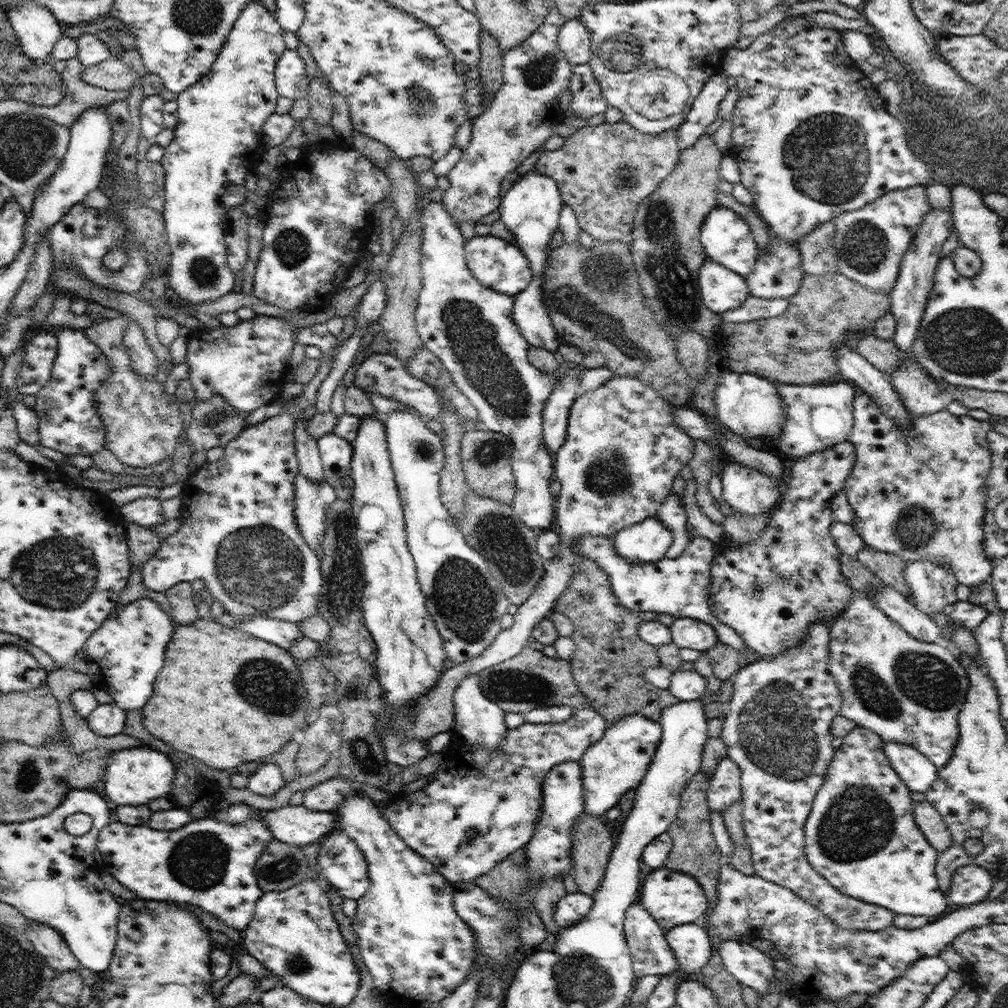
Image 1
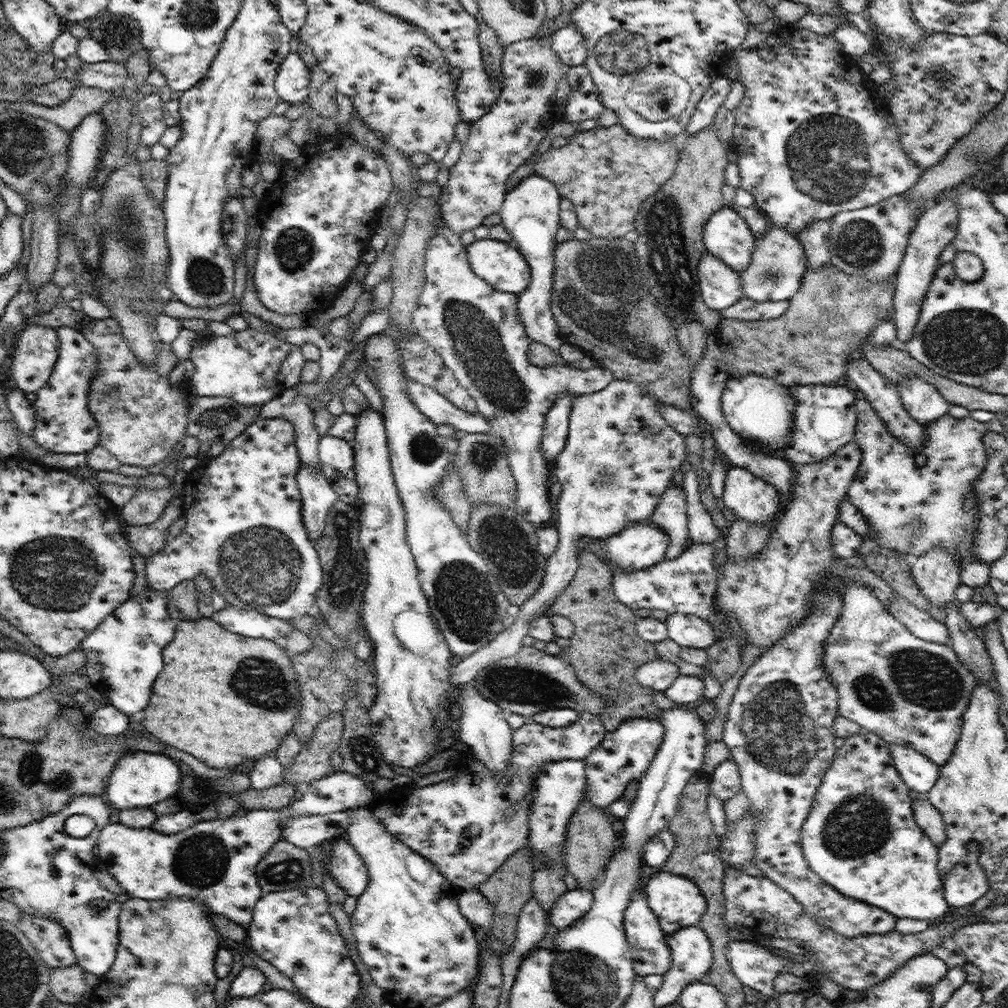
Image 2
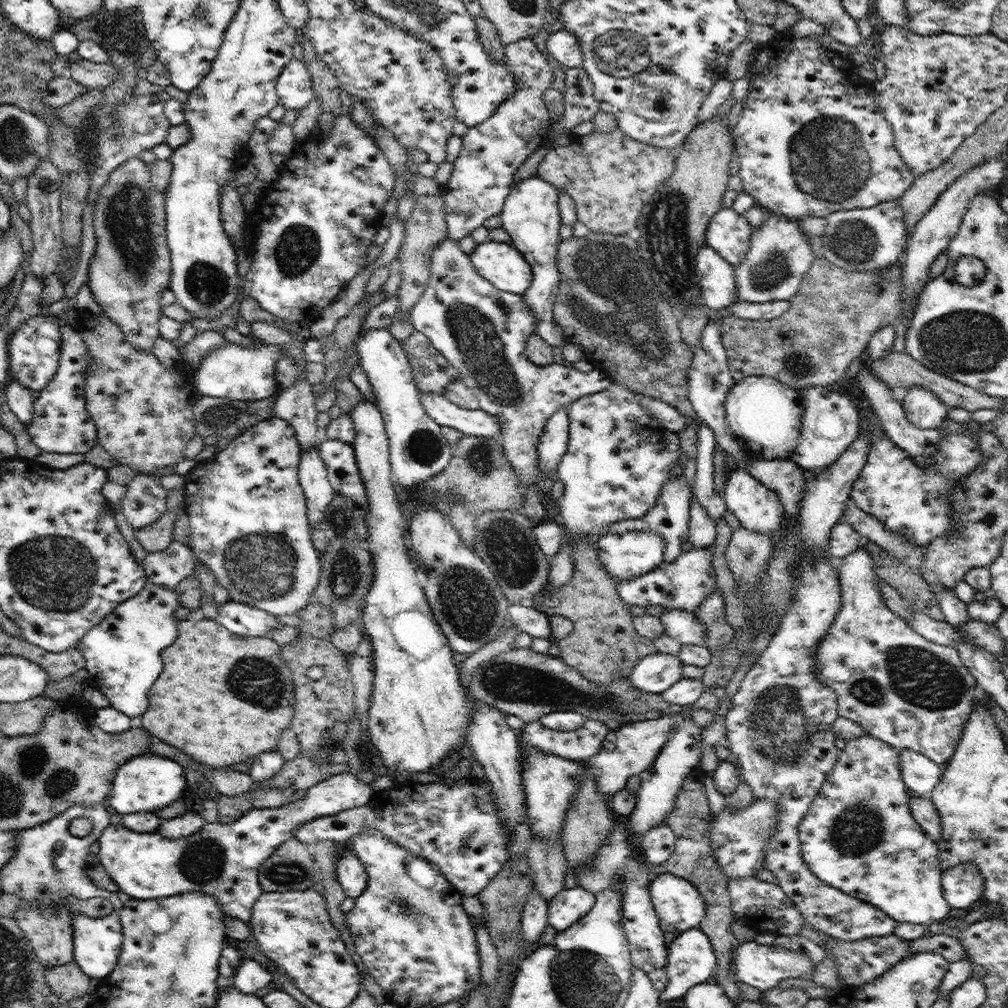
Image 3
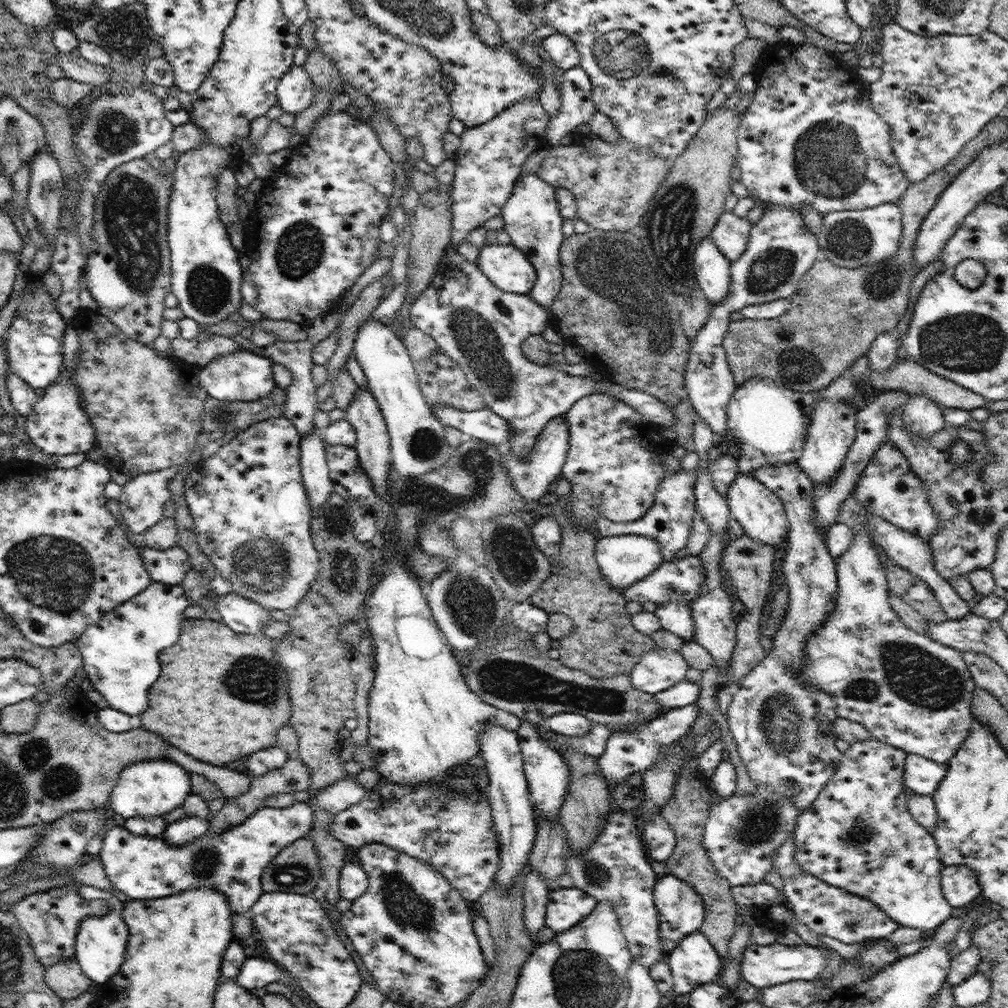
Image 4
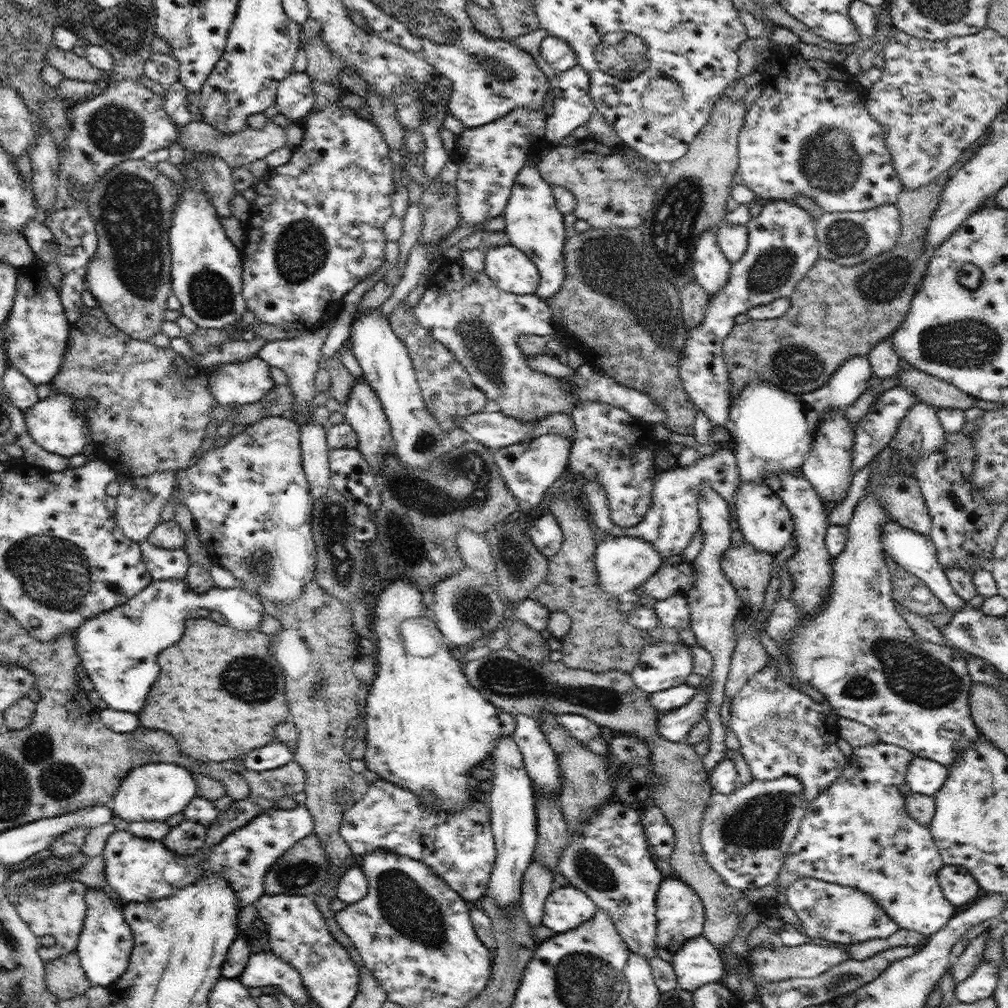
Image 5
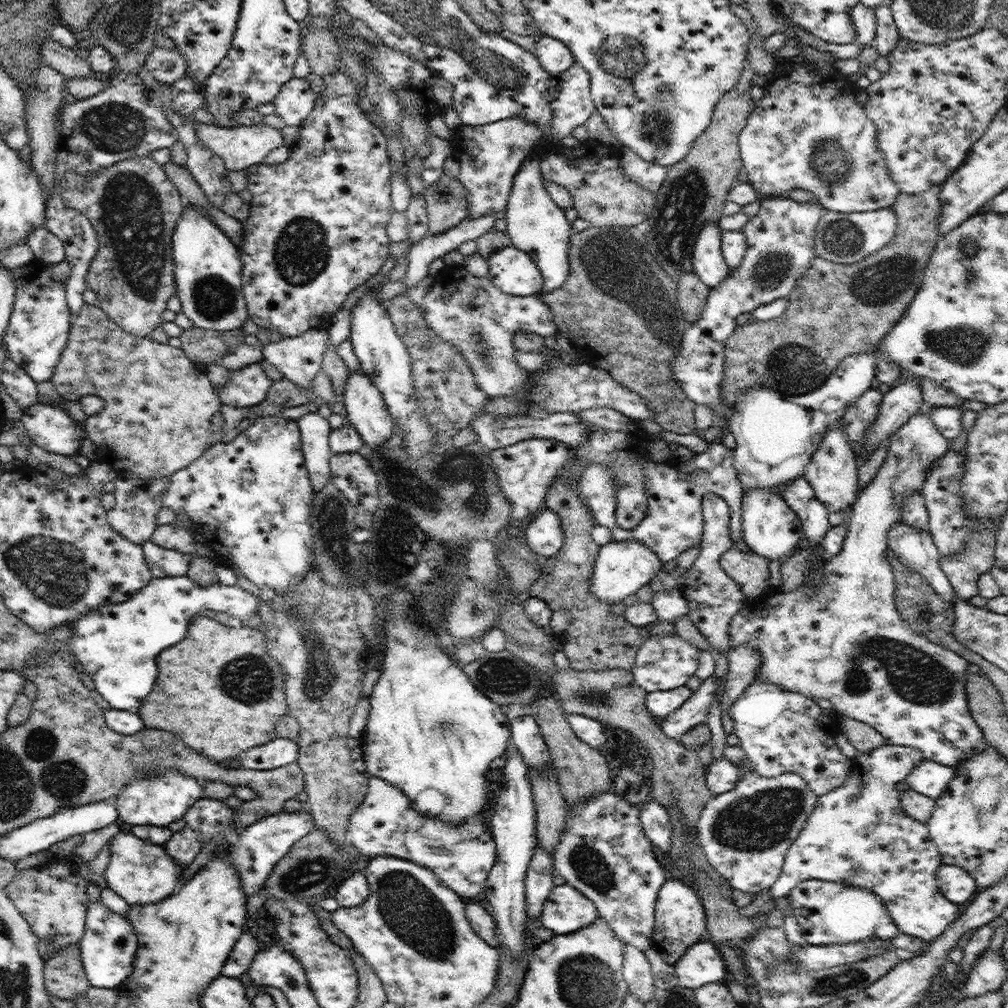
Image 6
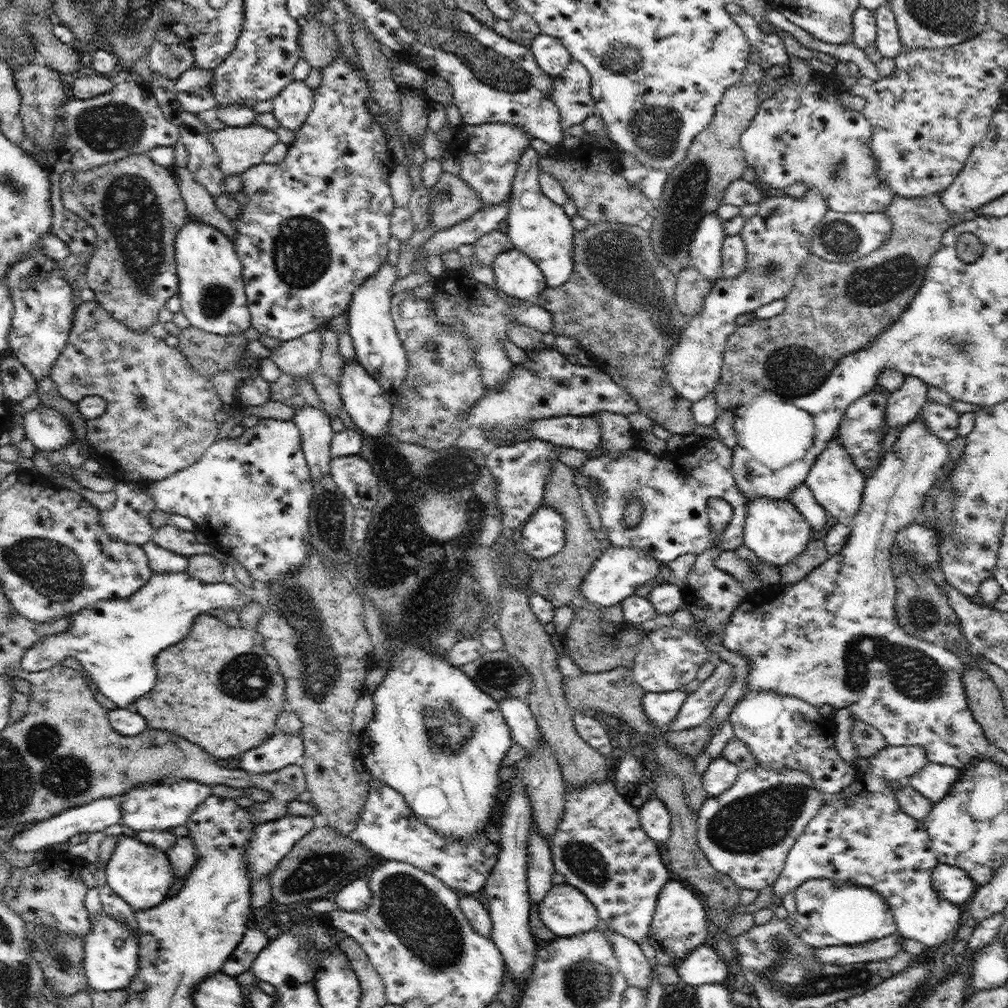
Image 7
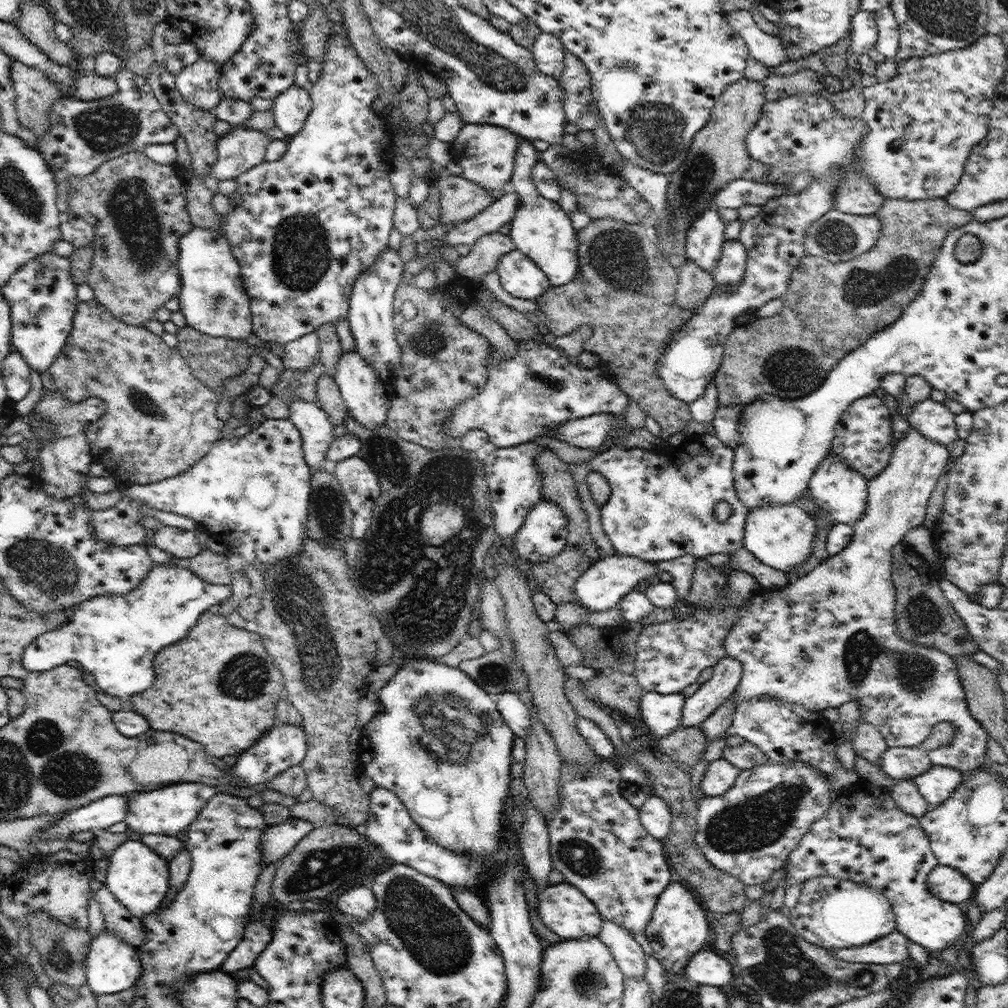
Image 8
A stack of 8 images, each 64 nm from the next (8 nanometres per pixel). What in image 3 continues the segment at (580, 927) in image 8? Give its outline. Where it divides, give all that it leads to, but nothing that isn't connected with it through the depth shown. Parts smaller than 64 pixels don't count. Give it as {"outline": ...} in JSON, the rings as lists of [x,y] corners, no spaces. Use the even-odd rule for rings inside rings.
{"outline":[[[580,886],[561,890],[549,900],[547,920],[557,932],[562,932],[590,913],[595,904],[595,894]]]}

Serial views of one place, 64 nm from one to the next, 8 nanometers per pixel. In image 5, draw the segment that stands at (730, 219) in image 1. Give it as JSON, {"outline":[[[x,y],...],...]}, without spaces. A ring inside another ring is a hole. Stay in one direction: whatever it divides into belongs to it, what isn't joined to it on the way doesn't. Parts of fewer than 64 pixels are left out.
{"outline":[[[723,218],[716,226],[717,239],[725,257],[734,264],[738,262],[748,246],[747,226],[729,224]]]}

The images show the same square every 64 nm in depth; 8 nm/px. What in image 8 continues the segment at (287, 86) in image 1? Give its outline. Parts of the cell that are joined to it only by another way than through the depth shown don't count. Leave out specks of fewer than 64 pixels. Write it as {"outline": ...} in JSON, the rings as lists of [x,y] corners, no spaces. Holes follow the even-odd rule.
{"outline":[[[295,84],[280,94],[272,105],[275,126],[293,137],[302,130],[311,111],[310,92]]]}

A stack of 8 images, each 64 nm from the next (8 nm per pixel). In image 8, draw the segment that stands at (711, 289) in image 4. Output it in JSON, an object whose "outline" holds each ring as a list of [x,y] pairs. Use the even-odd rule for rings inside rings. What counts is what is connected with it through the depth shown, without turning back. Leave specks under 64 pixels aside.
{"outline":[[[710,206],[693,220],[687,230],[687,258],[698,263],[707,273],[712,272],[725,241],[725,226],[717,207]]]}

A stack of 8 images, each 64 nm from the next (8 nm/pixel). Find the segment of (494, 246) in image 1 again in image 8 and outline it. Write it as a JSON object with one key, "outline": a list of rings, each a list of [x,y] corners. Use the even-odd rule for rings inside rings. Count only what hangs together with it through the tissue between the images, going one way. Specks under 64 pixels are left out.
{"outline":[[[521,250],[499,258],[496,270],[503,290],[515,298],[536,301],[551,287],[549,278]]]}

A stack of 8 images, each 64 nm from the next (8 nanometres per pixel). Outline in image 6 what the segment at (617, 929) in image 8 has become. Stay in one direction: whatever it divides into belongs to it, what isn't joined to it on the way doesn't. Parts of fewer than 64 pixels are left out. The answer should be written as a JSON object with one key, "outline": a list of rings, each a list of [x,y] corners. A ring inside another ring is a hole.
{"outline":[[[623,942],[622,976],[629,986],[629,992],[646,1004],[656,991],[653,974],[650,971],[650,962],[643,950],[630,943]]]}

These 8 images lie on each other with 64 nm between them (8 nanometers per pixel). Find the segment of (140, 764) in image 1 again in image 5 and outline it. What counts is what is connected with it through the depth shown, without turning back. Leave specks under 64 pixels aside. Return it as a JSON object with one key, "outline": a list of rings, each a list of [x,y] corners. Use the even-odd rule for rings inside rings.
{"outline":[[[146,764],[135,766],[122,783],[110,803],[111,810],[122,820],[130,822],[161,821],[183,813],[188,803],[197,796],[192,773],[174,764]]]}

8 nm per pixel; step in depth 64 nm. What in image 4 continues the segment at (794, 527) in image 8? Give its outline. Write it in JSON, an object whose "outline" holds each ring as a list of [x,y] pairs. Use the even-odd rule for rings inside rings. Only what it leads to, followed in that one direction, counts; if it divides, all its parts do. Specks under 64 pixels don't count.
{"outline":[[[741,474],[734,479],[726,496],[731,516],[742,526],[745,534],[756,542],[770,544],[779,549],[780,542],[786,540],[789,520],[782,501],[762,482],[750,474]]]}

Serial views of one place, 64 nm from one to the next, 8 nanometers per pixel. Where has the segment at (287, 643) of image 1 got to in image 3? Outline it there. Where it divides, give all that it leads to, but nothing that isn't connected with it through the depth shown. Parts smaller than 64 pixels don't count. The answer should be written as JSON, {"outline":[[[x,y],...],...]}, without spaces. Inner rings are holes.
{"outline":[[[230,599],[219,607],[216,620],[222,622],[230,632],[250,637],[266,637],[273,632],[274,628],[282,625],[278,617],[273,614]]]}

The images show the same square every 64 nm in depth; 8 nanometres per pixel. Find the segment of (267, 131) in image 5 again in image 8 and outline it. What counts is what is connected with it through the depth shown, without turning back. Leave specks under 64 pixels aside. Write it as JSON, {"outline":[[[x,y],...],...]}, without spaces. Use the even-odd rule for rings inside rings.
{"outline":[[[234,126],[217,142],[218,167],[211,176],[215,182],[232,180],[265,161],[267,146],[272,139],[262,130]]]}

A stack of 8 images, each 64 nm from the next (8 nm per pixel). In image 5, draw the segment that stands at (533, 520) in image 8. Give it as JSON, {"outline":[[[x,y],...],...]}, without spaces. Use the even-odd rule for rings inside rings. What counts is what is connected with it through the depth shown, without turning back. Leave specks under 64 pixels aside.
{"outline":[[[552,513],[540,515],[534,522],[534,526],[528,530],[534,546],[545,556],[554,556],[561,550],[563,532]]]}

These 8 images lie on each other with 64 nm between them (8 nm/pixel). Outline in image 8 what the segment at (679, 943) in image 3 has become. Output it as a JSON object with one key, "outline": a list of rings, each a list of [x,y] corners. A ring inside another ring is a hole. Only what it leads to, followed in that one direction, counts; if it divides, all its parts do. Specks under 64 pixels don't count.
{"outline":[[[700,949],[686,965],[686,978],[699,985],[722,987],[733,986],[738,980],[732,975],[732,966],[720,952]]]}

